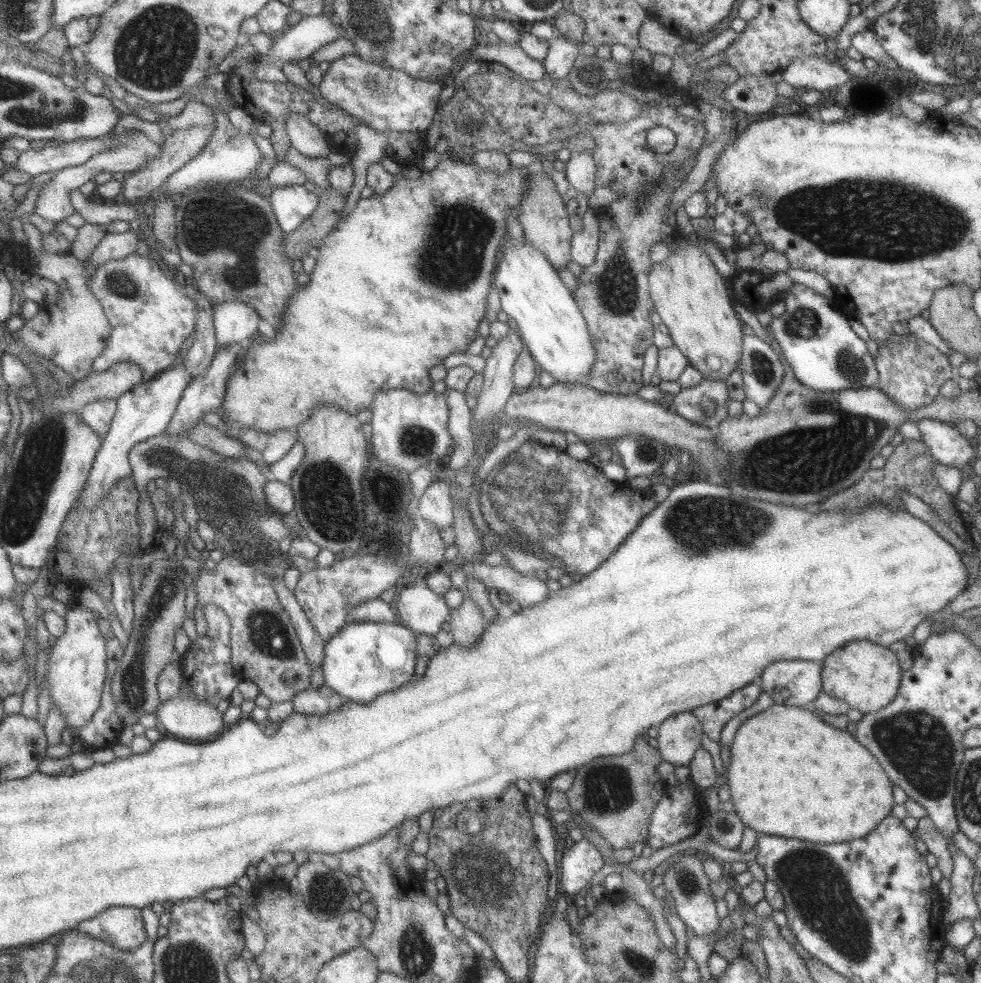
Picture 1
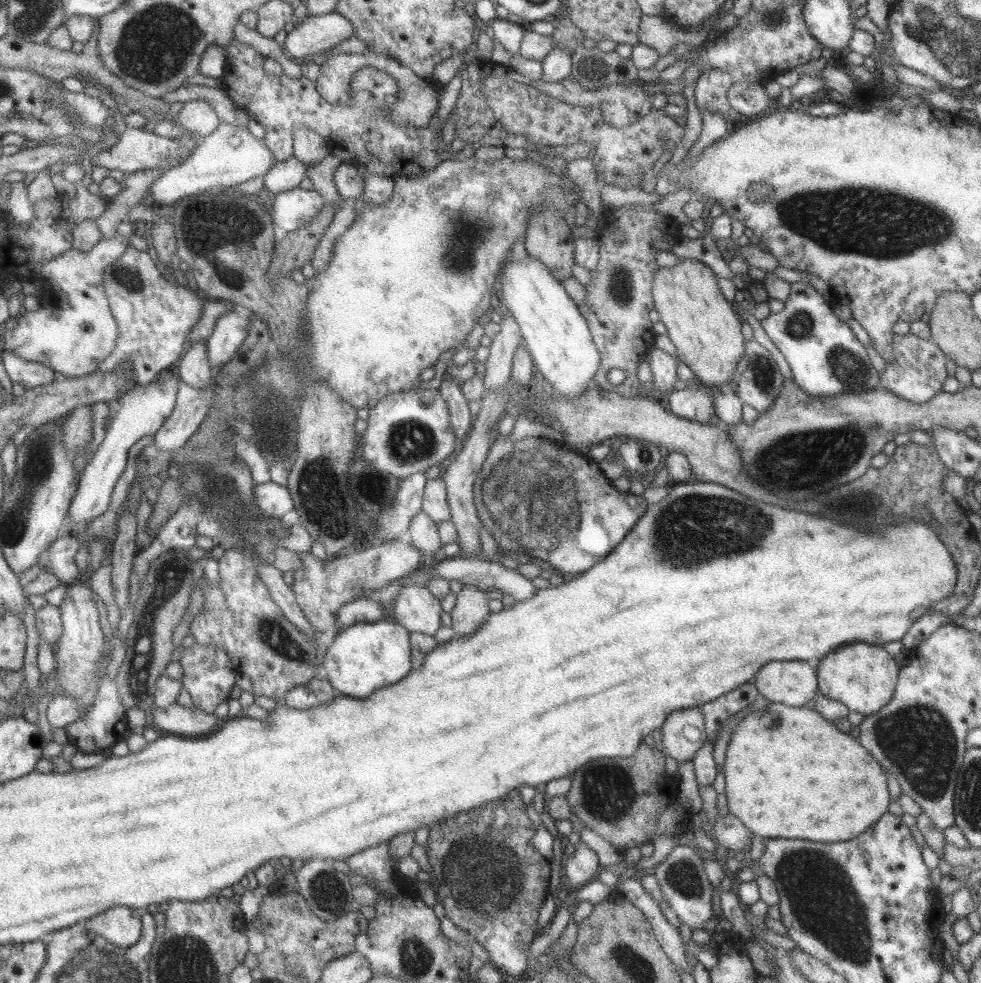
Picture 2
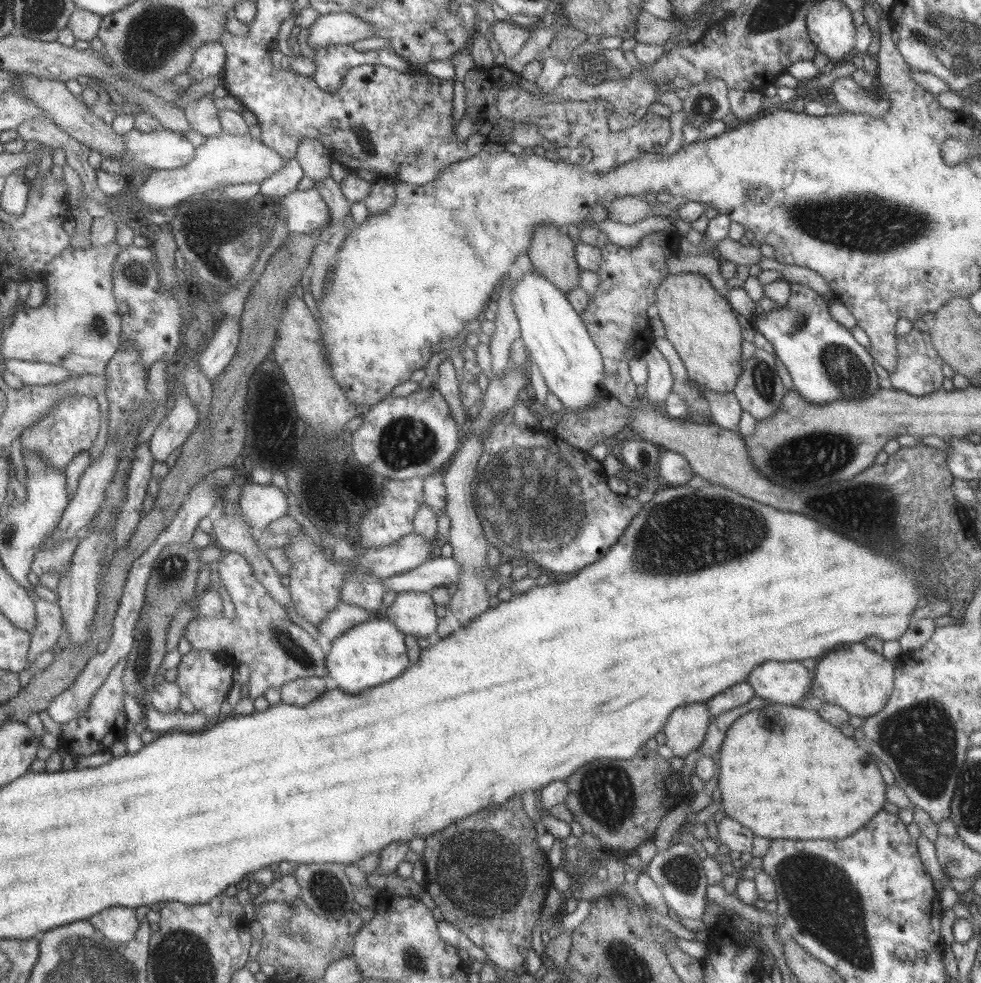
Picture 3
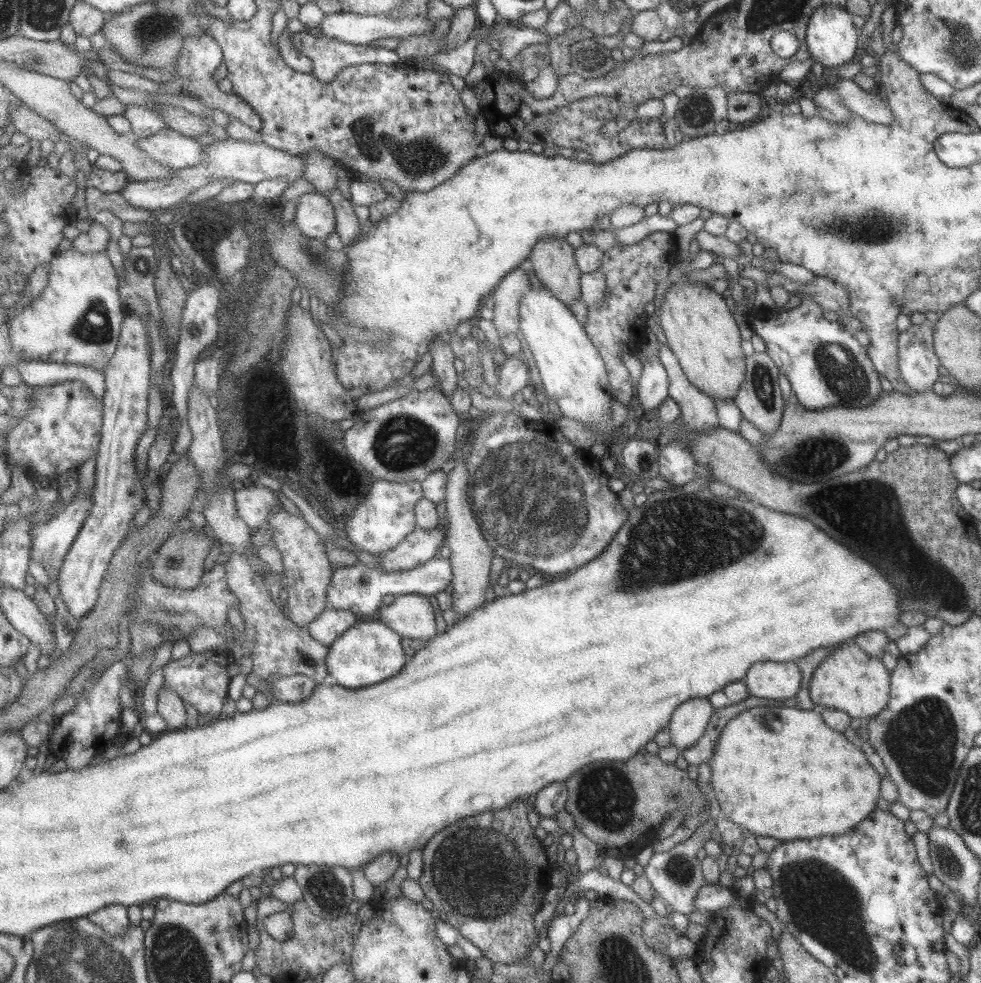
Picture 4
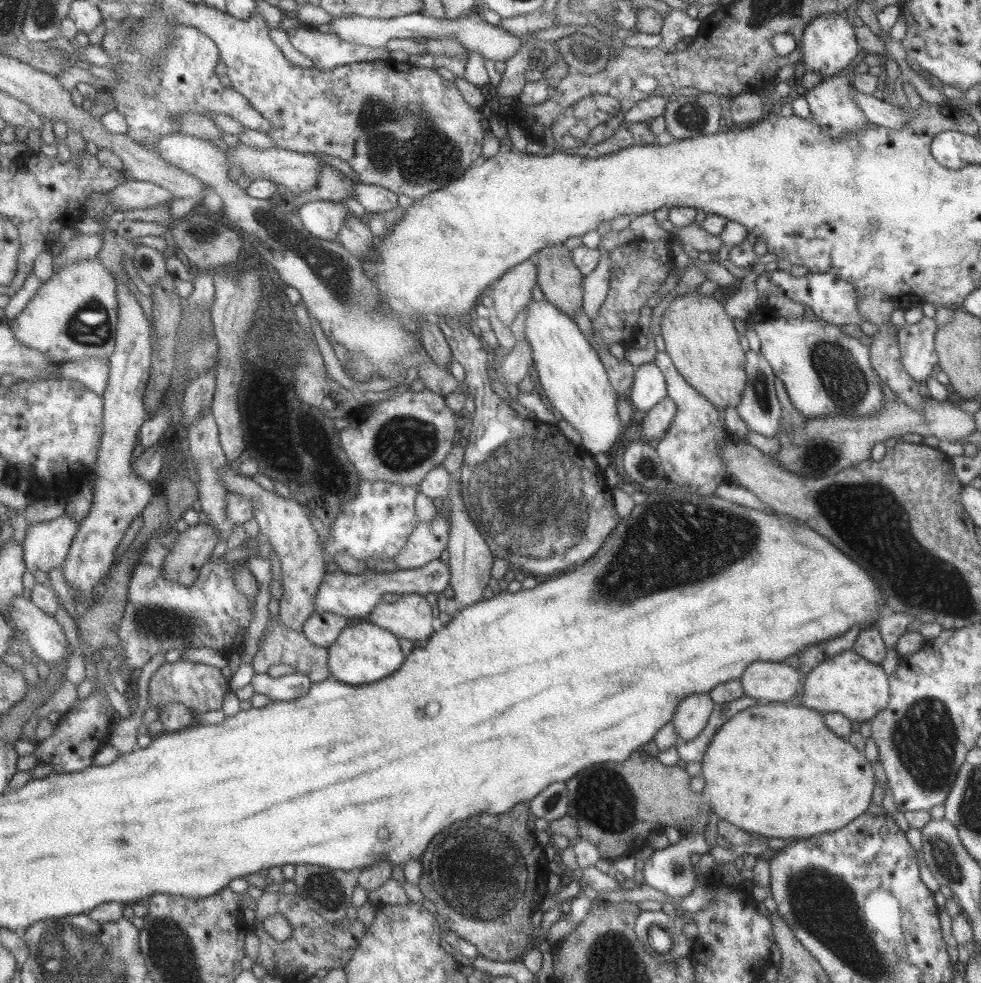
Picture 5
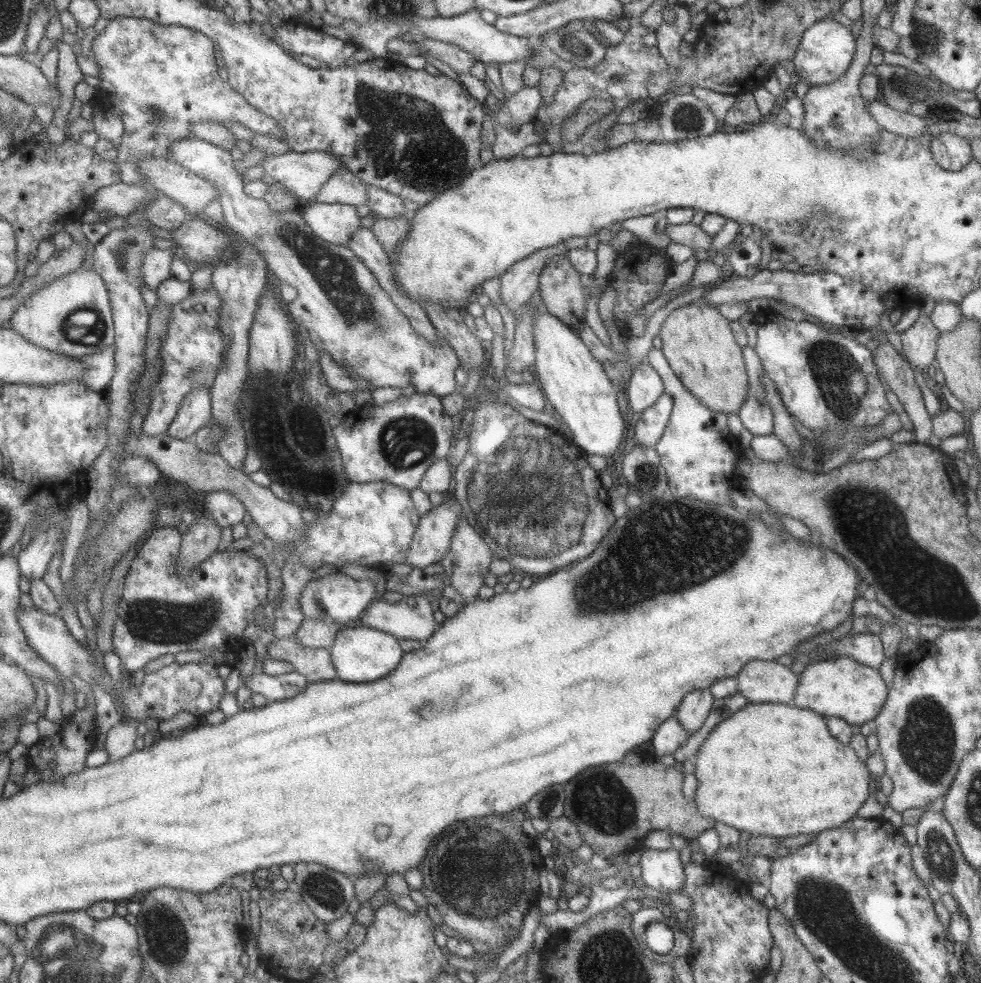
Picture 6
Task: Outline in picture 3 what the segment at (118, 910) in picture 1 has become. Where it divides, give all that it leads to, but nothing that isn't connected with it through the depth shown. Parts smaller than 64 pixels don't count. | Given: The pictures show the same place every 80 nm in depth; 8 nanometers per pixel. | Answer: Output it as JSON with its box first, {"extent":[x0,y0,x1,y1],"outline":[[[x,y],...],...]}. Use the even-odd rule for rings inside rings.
{"extent":[88,906,139,944],"outline":[[[126,906],[104,908],[89,916],[88,920],[105,938],[117,944],[130,941],[139,926],[134,909]]]}

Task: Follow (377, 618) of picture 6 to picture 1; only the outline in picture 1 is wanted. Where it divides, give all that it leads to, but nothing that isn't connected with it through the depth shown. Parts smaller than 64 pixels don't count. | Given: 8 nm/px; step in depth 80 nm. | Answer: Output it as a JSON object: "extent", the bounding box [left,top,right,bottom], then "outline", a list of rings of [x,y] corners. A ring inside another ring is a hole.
{"extent":[394,580,450,636],"outline":[[[424,580],[407,584],[399,592],[394,606],[400,624],[416,633],[434,636],[439,632],[441,624],[449,622],[450,610],[444,597],[429,590]]]}

